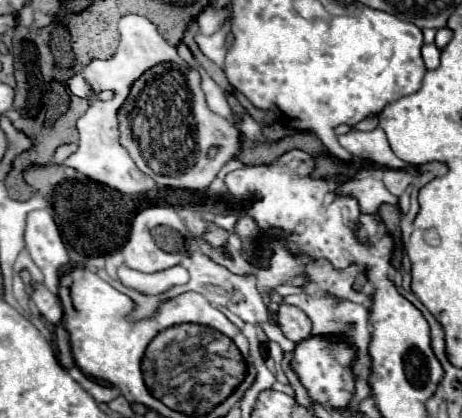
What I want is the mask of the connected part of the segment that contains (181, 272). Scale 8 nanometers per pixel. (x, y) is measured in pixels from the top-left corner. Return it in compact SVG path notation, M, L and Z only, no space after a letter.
M120 266L118 268L118 280L132 288L132 290L138 290L142 294L148 294L148 296L160 296L164 292L168 292L170 288L174 286L180 286L180 284L186 284L188 282L188 272L182 268L182 266L174 266L170 270L164 270L164 272L154 272L154 274L144 274L144 272L138 272L138 270L132 270L128 266Z

